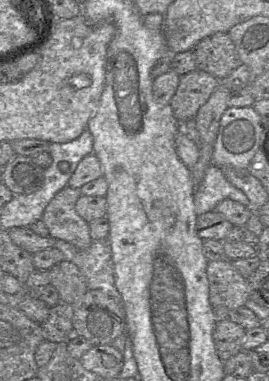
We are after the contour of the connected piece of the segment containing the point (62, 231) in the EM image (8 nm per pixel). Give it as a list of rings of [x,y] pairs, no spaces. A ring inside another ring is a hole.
[[[65,187],[49,202],[42,220],[49,230],[50,237],[64,240],[78,250],[86,250],[93,240],[89,223],[76,211],[76,202],[80,196],[80,189]]]

